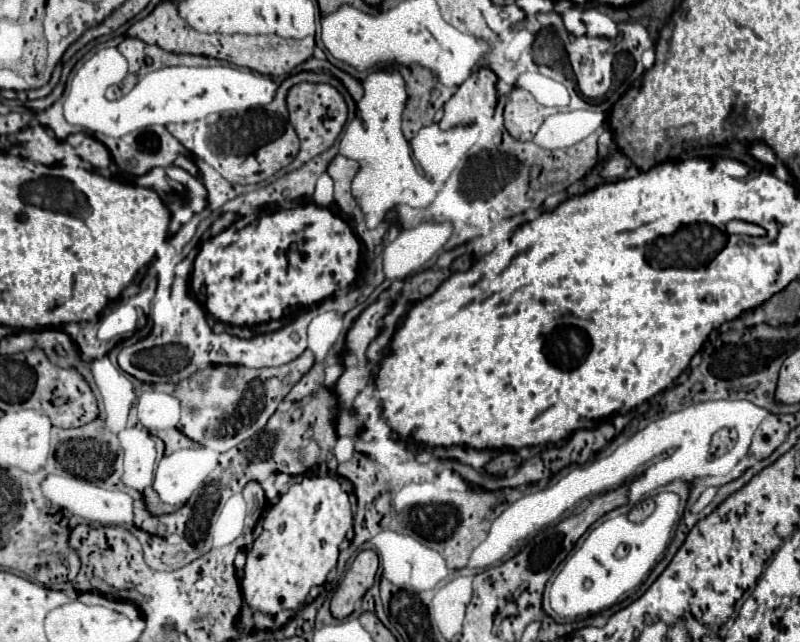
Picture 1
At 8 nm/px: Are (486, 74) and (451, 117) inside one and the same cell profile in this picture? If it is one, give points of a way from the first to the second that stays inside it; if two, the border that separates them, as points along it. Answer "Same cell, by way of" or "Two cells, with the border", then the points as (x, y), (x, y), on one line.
Same cell, by way of (469, 113)

